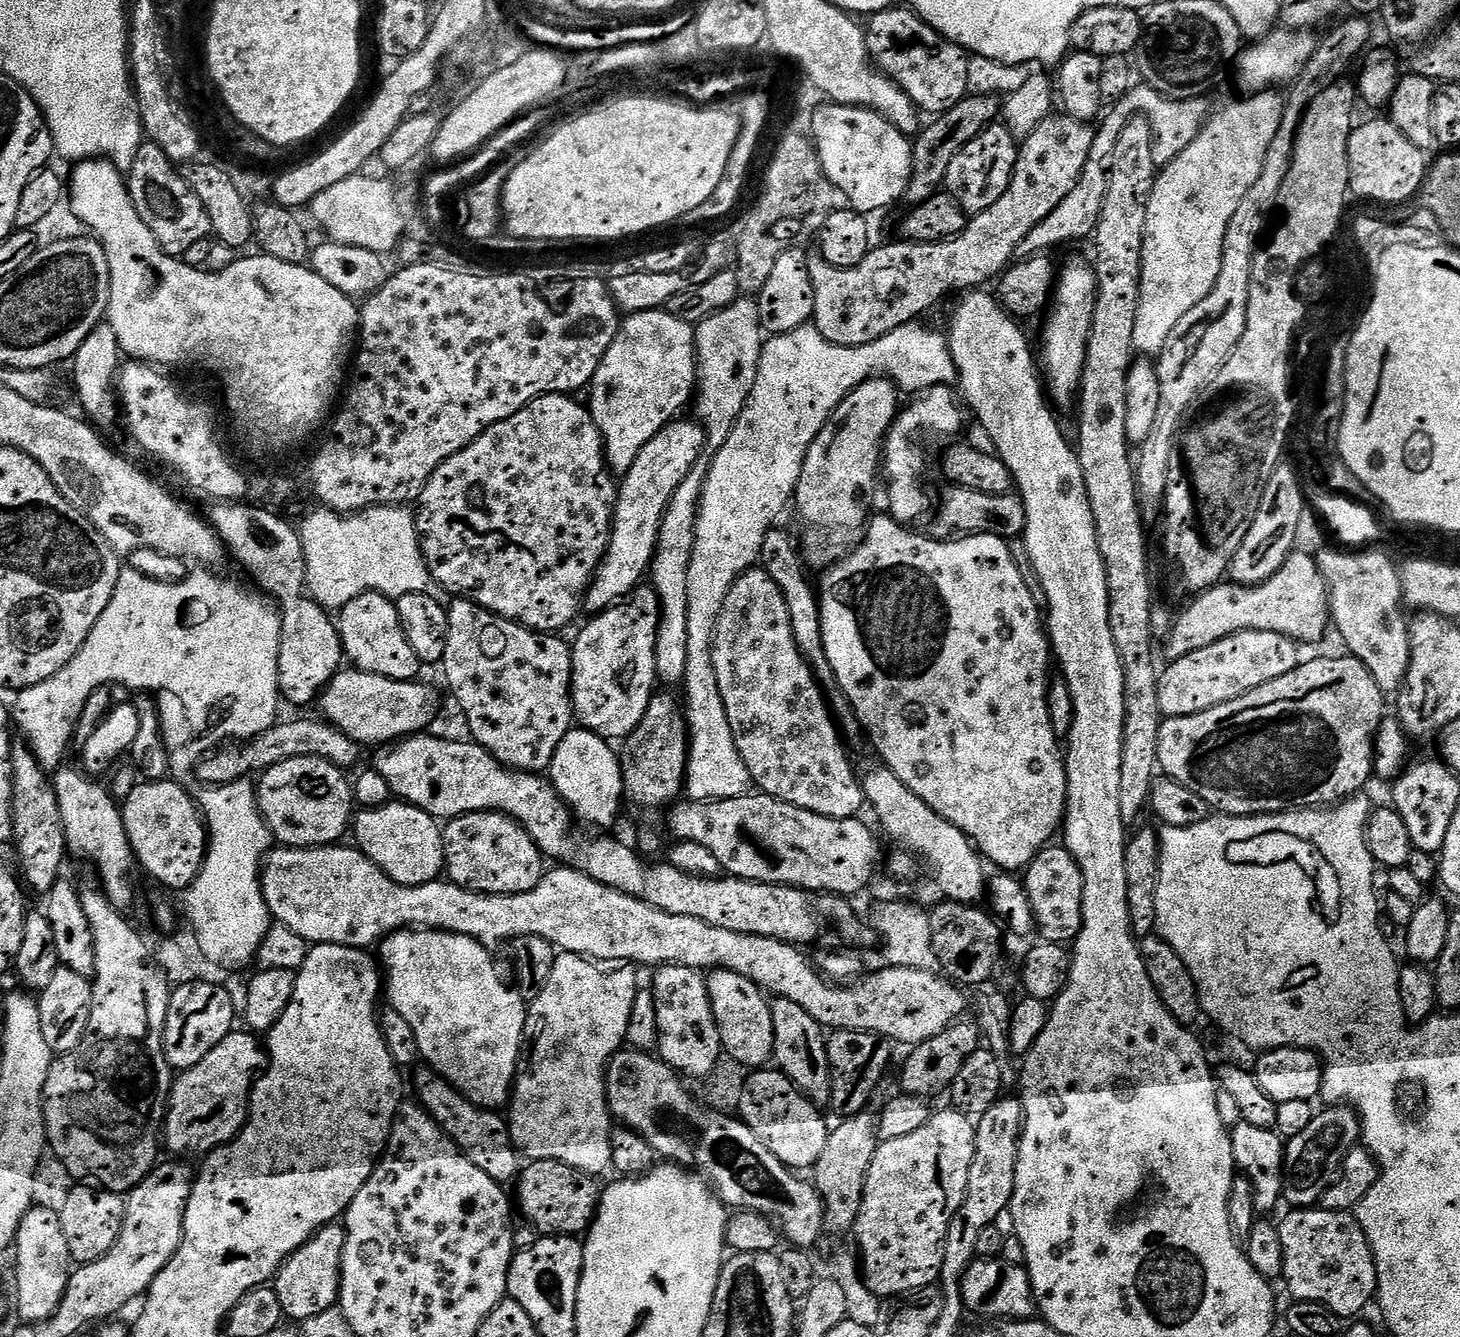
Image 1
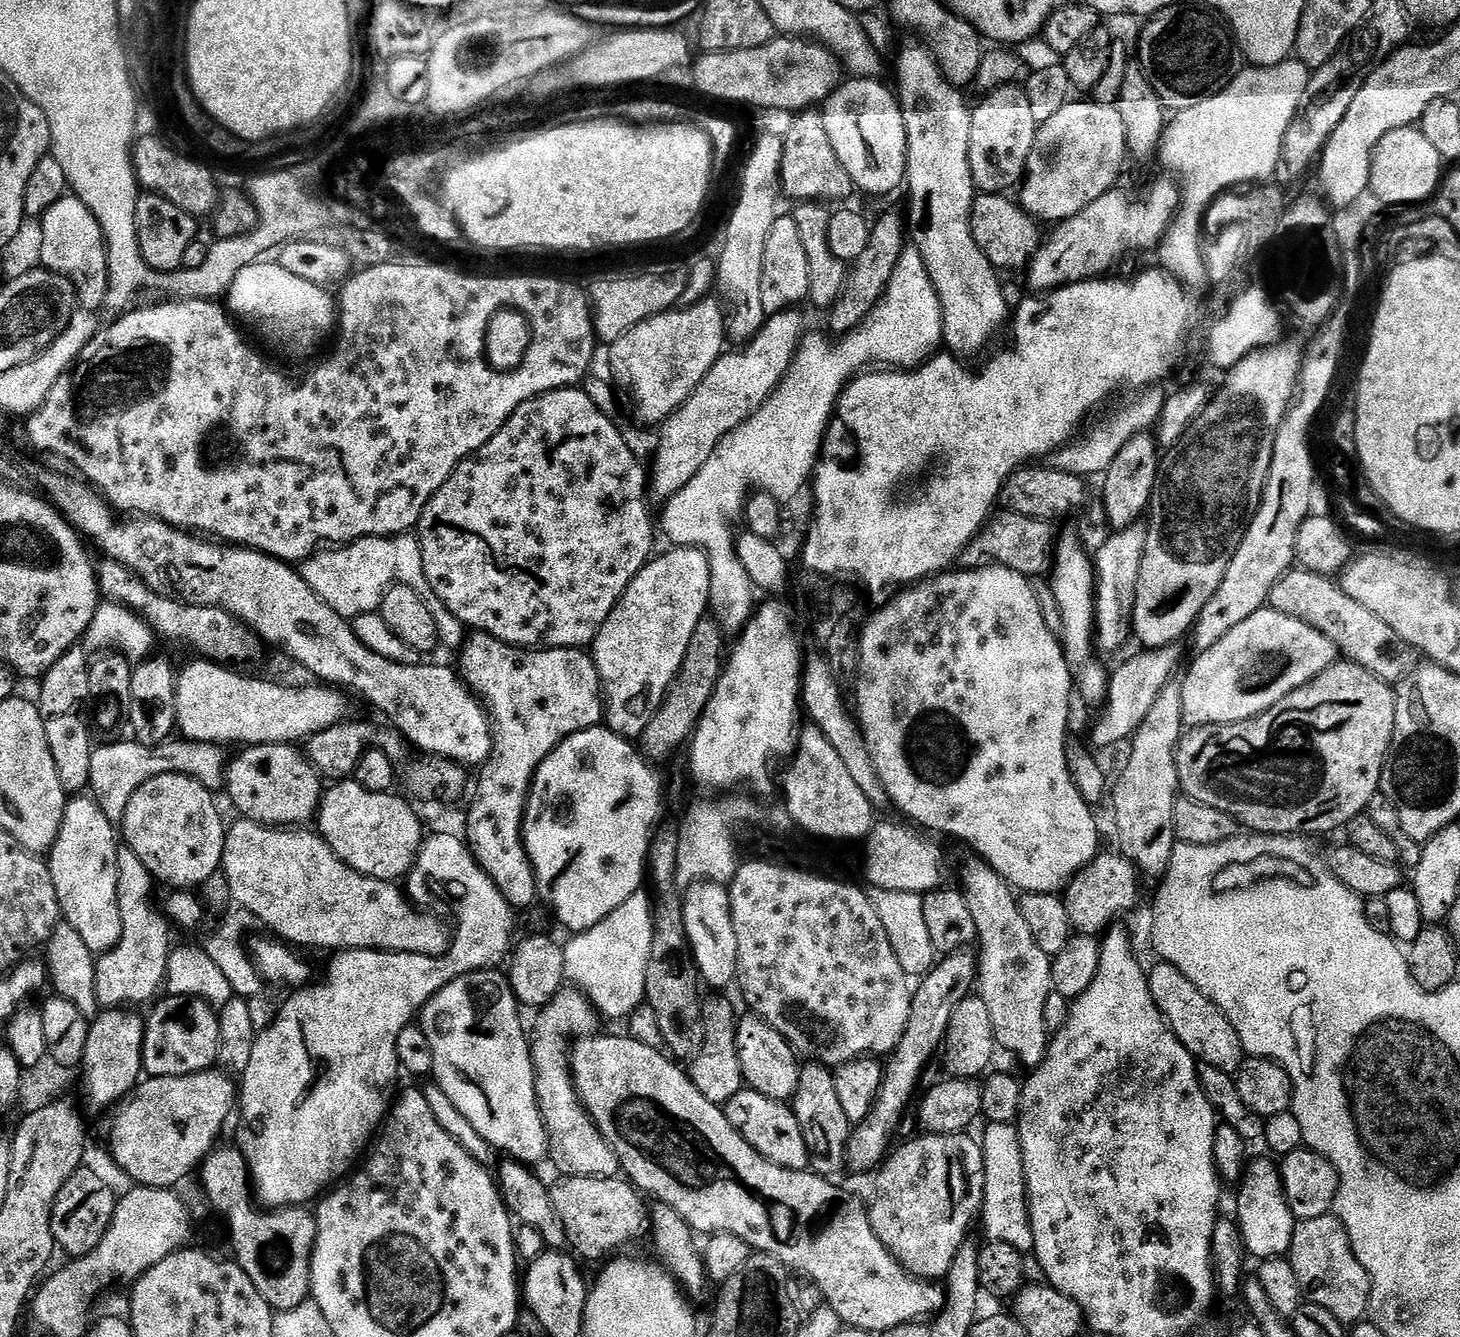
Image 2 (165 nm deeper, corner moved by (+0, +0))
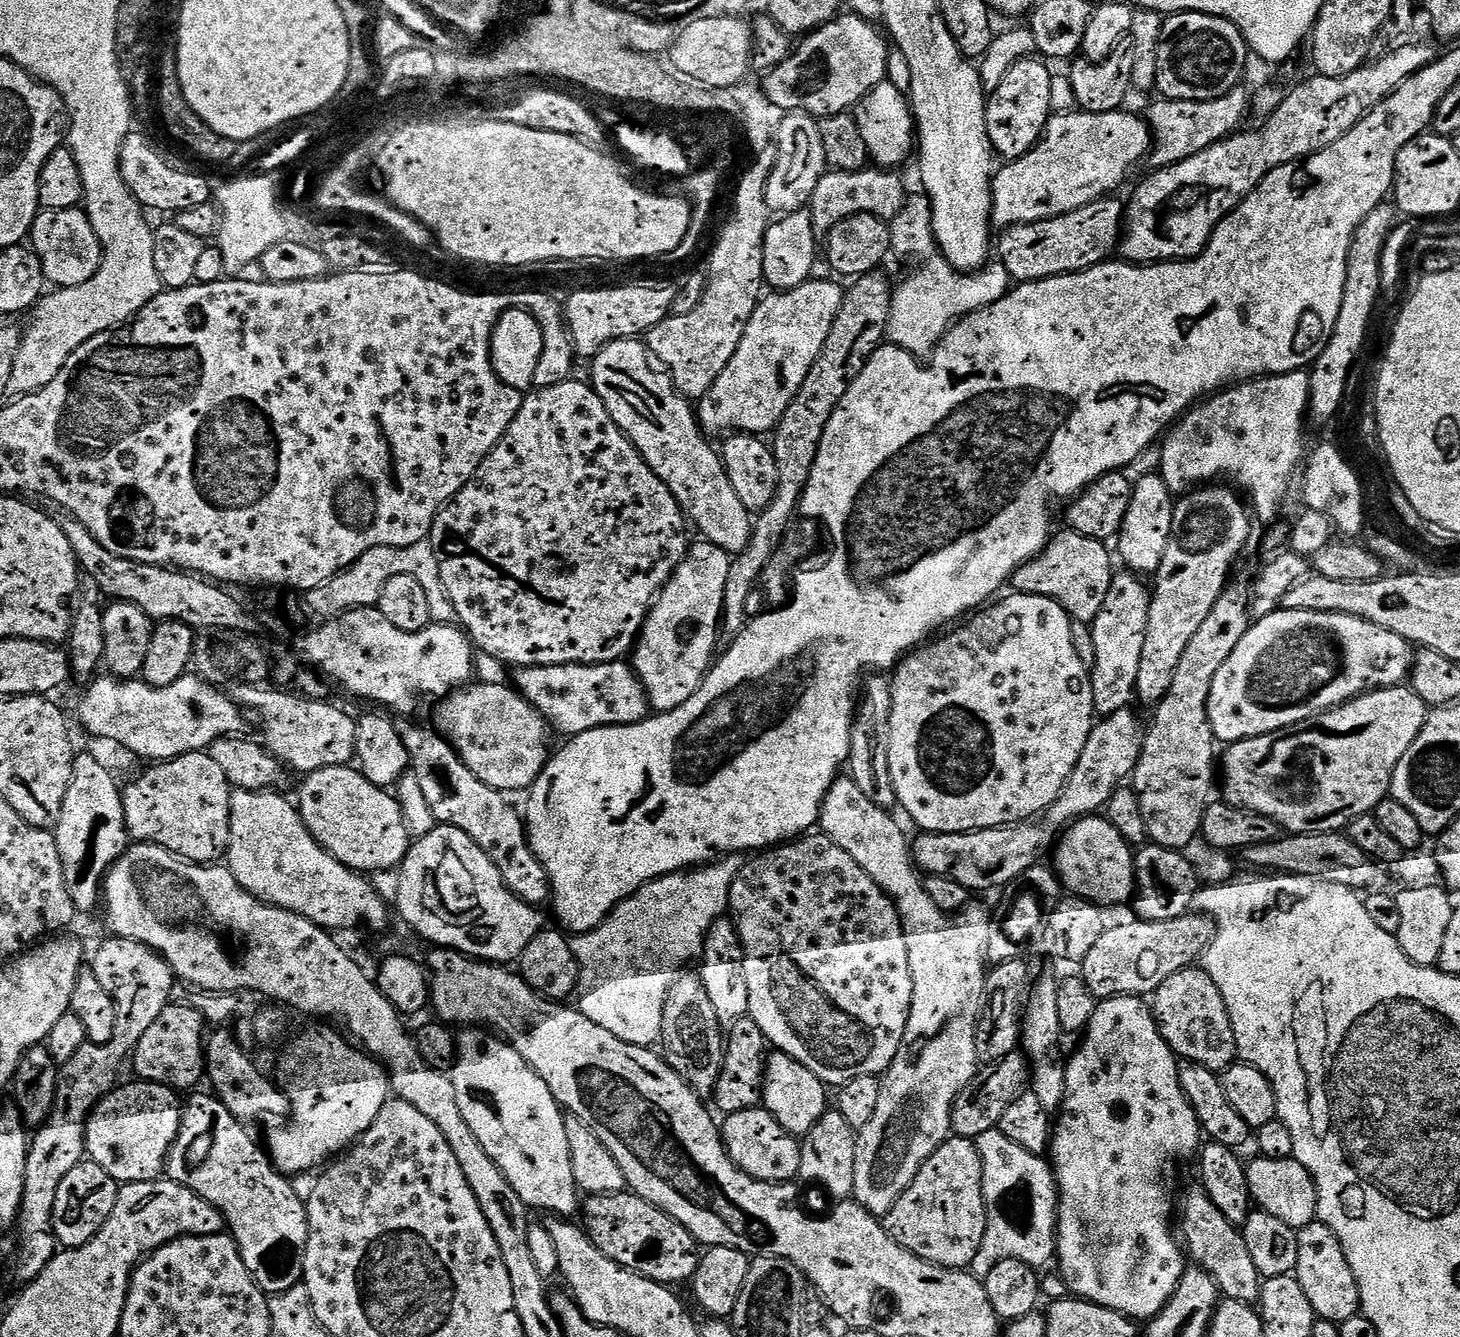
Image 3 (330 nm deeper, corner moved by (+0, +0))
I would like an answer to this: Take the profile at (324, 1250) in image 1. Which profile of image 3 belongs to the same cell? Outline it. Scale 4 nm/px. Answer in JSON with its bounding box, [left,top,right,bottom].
[166,1090,308,1294]

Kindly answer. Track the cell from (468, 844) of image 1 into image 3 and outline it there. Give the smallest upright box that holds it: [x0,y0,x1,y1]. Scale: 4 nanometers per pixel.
[514,660,649,738]

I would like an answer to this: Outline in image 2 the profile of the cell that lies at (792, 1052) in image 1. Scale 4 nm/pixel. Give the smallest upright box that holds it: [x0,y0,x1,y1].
[790,1062,854,1178]

